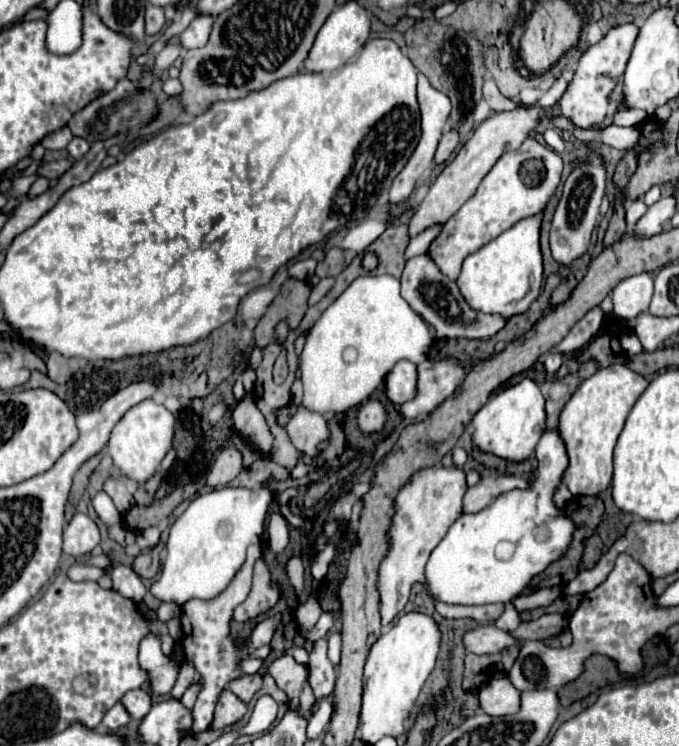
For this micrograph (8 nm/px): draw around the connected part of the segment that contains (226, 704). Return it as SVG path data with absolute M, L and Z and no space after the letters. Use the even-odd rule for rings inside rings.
M223 690L217 708L215 708L215 720L211 724L213 730L225 730L233 724L237 724L247 714L247 706L229 690Z

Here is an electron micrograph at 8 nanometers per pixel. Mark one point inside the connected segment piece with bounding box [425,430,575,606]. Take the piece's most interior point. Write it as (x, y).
(488, 557)

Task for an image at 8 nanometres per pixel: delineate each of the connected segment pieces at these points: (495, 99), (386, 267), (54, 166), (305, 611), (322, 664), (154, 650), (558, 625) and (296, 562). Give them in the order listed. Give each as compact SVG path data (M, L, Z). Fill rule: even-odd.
M485 80L485 82L483 82L483 98L487 100L487 104L489 104L495 112L499 112L499 110L513 110L513 108L515 108L515 102L513 102L513 100L505 100L505 98L501 96L501 92L497 90L495 82L491 82L491 80Z
M389 222L387 230L379 236L379 240L369 246L369 250L373 250L379 256L379 266L373 270L373 274L391 274L399 278L407 262L405 248L409 240L411 236L407 224L393 228L393 222Z
M57 160L57 162L45 162L39 166L37 174L39 176L45 176L49 180L57 180L59 176L63 176L67 170L69 170L71 162L69 160Z
M311 596L303 606L299 606L297 610L295 610L295 616L297 616L297 620L299 620L299 624L303 626L303 628L311 628L315 622L317 622L317 618L321 616L321 606L319 606L319 602Z
M317 640L313 652L309 654L309 684L315 694L315 704L311 708L311 714L317 712L319 700L329 698L335 688L337 670L327 658L327 640Z
M147 632L139 644L139 666L149 676L151 692L155 696L165 696L171 692L181 664L175 650L165 656L165 652L161 652L161 638L155 632Z
M543 614L537 620L521 622L521 626L511 632L515 638L527 638L527 640L545 640L549 636L559 636L569 624L569 618L565 614Z
M291 558L287 562L287 574L289 574L289 580L291 580L295 592L301 594L301 590L303 590L303 562L301 562L301 558Z

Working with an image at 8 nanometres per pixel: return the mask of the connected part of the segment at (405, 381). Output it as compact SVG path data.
M399 360L385 378L385 394L393 404L403 404L415 396L417 370L409 360Z

